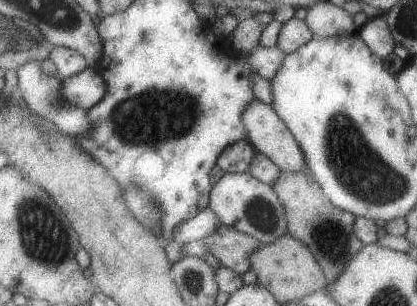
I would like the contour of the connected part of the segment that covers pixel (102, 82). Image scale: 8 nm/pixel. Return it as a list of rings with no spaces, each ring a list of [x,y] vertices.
[[[88,67],[82,73],[66,77],[61,82],[64,101],[80,109],[92,109],[107,94],[106,80],[94,68]]]

